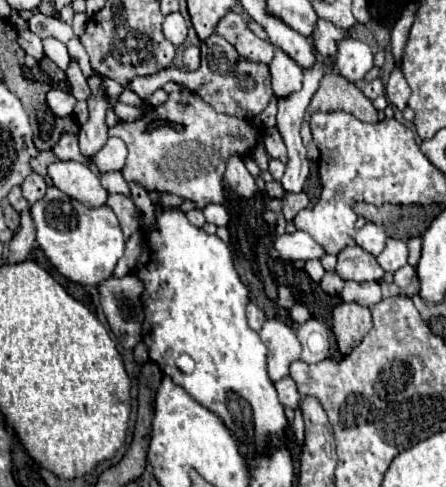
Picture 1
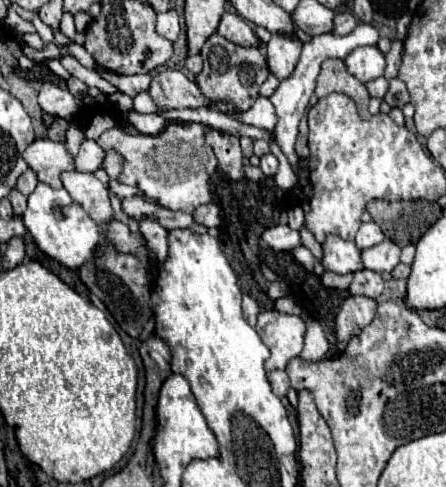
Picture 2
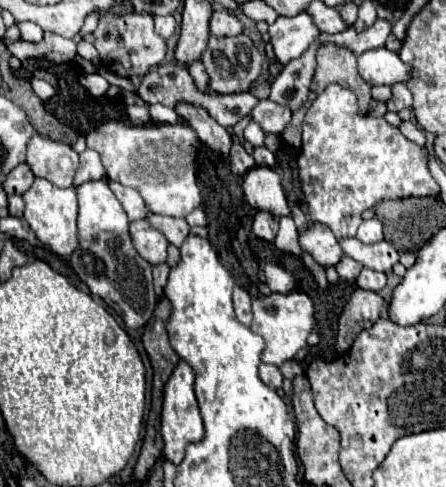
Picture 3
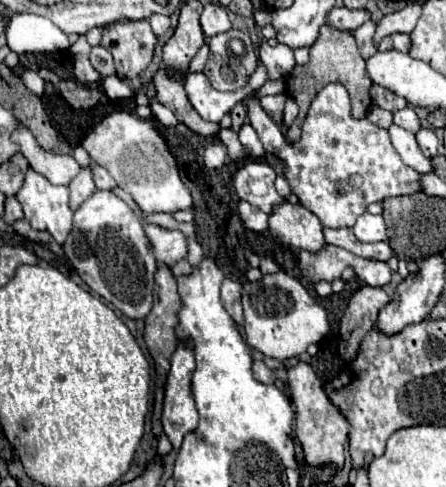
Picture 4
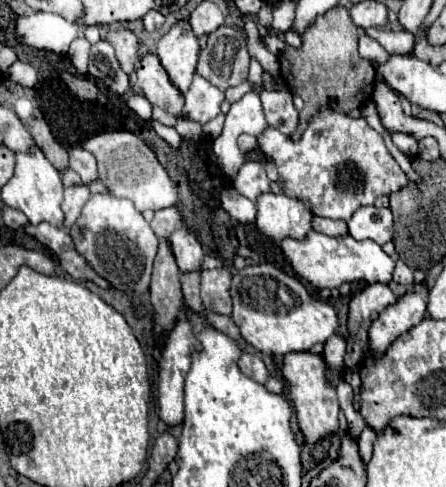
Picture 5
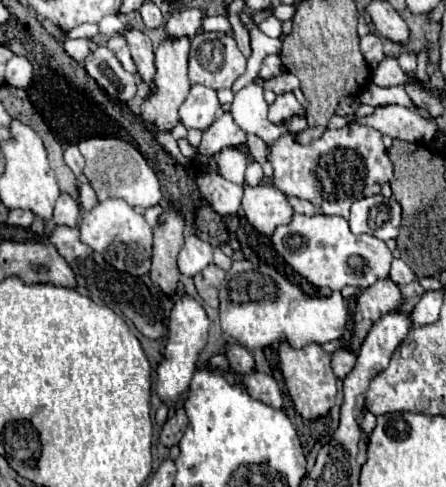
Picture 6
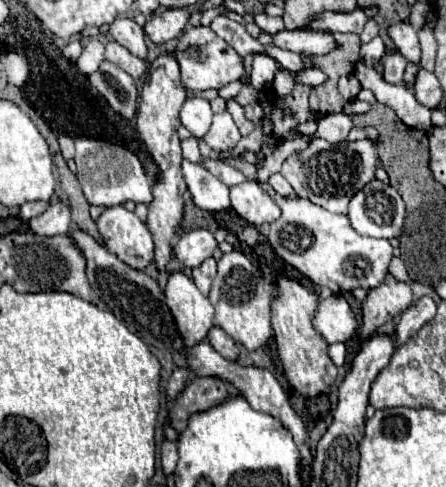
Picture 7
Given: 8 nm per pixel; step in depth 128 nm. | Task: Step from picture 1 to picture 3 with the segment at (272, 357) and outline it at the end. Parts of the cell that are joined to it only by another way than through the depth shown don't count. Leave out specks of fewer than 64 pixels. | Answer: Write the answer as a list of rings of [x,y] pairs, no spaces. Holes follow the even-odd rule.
[[[294,292],[288,296],[282,294],[260,296],[252,302],[252,312],[254,312],[254,320],[250,324],[250,330],[260,334],[266,342],[266,348],[262,352],[262,362],[280,366],[286,360],[292,360],[296,352],[306,346],[306,338],[314,326],[314,306],[306,294]]]

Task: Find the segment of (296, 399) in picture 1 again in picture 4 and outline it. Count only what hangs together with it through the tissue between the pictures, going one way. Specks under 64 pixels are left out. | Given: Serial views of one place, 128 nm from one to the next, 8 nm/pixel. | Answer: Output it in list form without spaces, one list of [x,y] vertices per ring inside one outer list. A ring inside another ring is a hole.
[[[254,360],[254,368],[252,370],[254,370],[254,378],[260,380],[262,384],[274,384],[276,372],[270,370],[262,360]]]

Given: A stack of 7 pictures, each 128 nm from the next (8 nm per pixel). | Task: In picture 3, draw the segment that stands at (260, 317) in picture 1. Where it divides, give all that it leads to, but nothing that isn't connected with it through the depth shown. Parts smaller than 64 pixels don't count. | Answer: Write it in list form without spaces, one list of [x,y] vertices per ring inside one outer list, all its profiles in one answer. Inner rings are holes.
[[[240,286],[234,288],[234,310],[242,324],[248,326],[252,322],[252,300],[250,300],[248,292]]]

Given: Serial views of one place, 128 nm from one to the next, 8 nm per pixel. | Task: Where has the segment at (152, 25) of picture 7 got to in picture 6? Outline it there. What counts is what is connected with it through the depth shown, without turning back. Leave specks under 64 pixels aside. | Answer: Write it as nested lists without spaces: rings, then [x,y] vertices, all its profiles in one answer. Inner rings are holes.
[[[188,8],[188,10],[182,10],[178,14],[172,14],[172,18],[168,20],[166,24],[166,34],[168,36],[196,36],[198,34],[198,28],[202,26],[202,20],[204,20],[204,12],[200,8]]]

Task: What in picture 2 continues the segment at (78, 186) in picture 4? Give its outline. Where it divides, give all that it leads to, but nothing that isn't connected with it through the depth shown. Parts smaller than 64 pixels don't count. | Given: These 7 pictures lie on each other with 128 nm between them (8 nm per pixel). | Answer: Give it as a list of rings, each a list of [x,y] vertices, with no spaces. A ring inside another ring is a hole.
[[[84,140],[80,146],[80,152],[76,156],[76,168],[82,172],[94,172],[102,166],[104,150],[98,146],[96,140]]]

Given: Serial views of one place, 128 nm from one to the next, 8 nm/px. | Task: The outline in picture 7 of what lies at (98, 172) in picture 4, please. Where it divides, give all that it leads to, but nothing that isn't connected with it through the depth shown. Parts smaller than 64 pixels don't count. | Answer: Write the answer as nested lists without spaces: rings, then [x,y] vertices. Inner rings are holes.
[[[60,136],[58,142],[60,142],[60,150],[62,150],[64,160],[72,160],[74,158],[74,140],[70,136]]]

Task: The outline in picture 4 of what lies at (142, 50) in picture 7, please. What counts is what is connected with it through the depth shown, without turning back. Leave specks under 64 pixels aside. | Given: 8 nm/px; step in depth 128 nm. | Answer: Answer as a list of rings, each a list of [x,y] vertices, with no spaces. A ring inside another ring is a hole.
[[[158,70],[154,74],[154,84],[156,84],[156,100],[164,106],[168,106],[178,122],[186,124],[192,132],[200,134],[200,136],[216,136],[220,132],[220,124],[212,124],[212,122],[206,122],[190,104],[188,96],[186,96],[186,90],[182,84],[178,84],[176,80],[168,78],[164,70]]]

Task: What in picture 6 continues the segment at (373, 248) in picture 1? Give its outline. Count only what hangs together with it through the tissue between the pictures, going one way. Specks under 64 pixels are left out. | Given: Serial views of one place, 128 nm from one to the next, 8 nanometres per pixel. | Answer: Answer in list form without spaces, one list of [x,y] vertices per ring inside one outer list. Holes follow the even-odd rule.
[[[380,194],[356,200],[350,208],[348,224],[354,234],[370,234],[386,242],[398,236],[400,206],[394,198],[386,200]]]

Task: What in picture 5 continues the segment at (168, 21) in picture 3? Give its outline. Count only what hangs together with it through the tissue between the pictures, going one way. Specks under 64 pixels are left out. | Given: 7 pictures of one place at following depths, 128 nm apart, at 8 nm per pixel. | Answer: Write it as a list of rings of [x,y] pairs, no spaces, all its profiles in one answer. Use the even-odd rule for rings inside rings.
[[[150,10],[150,12],[144,16],[144,28],[146,28],[148,32],[158,30],[162,24],[164,24],[164,16],[162,16],[160,12],[156,12],[156,10]]]

